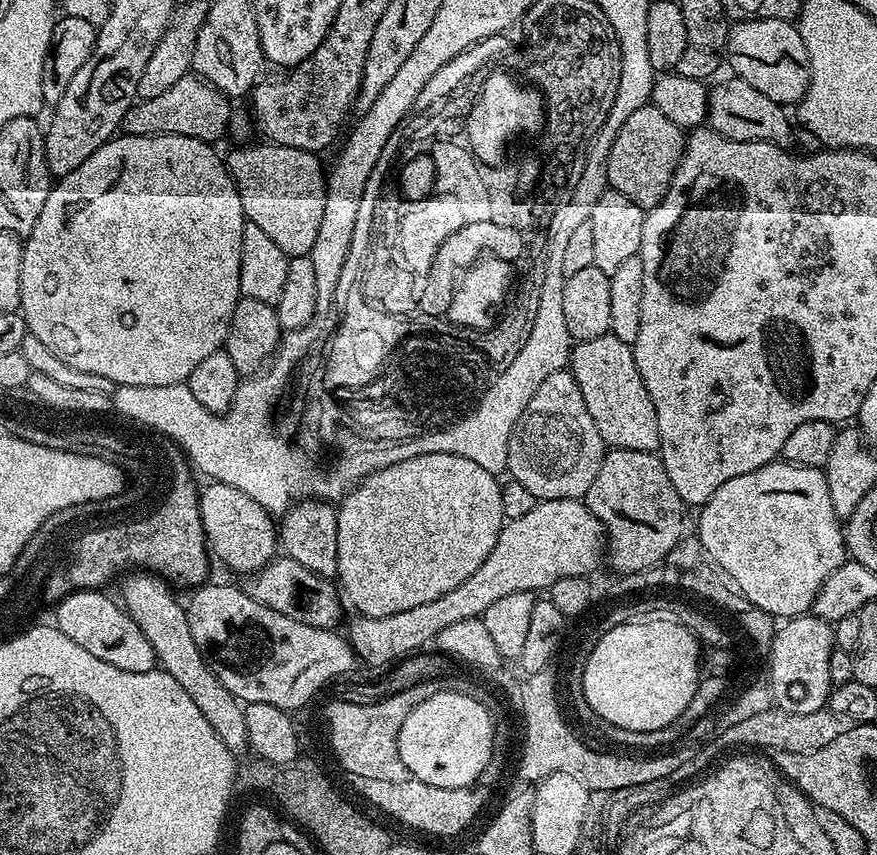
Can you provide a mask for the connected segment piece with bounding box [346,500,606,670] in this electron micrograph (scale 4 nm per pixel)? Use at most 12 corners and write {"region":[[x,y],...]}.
{"region":[[580,500],[507,521],[490,558],[442,598],[357,615],[372,670],[427,649],[506,594],[588,576],[604,525]]}

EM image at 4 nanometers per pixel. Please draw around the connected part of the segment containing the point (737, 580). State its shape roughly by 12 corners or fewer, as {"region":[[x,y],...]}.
{"region":[[821,469],[722,482],[702,546],[753,608],[805,615],[846,562]]}

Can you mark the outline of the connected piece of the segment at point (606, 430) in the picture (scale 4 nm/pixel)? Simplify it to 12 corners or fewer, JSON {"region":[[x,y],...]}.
{"region":[[579,341],[570,371],[609,449],[656,452],[632,346]]}

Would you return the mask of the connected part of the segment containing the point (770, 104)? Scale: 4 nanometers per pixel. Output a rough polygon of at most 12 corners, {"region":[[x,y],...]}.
{"region":[[739,78],[713,83],[707,123],[731,140],[787,145],[785,105]]}

